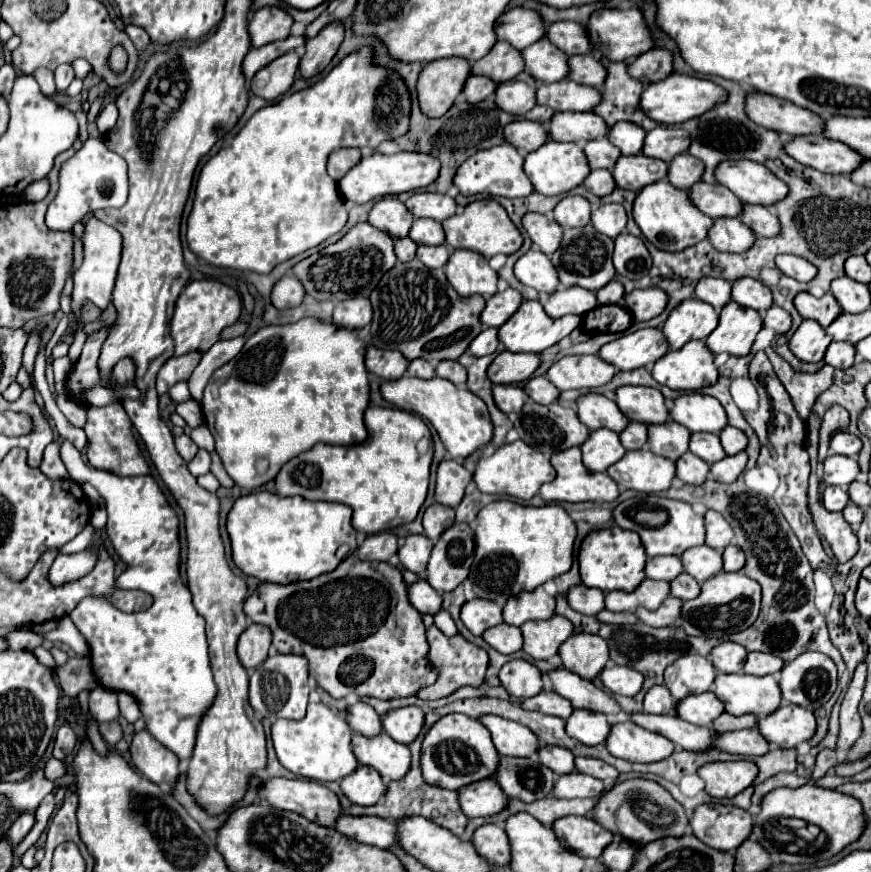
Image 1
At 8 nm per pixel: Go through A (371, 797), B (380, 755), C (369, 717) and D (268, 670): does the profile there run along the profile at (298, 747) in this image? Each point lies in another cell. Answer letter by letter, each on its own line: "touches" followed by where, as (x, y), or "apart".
A: touches (349, 773)
B: touches (352, 750)
C: touches (347, 722)
D: touches (294, 718)

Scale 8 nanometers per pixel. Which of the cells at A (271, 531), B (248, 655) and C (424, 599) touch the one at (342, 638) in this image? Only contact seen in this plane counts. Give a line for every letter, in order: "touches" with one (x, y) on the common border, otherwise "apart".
A: touches (301, 580)
B: touches (265, 626)
C: touches (411, 604)

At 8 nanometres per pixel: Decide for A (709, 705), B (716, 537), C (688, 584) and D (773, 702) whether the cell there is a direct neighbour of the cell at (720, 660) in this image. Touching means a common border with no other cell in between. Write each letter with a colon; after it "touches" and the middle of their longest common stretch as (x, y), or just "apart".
A: apart
B: apart
C: apart
D: touches (730, 672)

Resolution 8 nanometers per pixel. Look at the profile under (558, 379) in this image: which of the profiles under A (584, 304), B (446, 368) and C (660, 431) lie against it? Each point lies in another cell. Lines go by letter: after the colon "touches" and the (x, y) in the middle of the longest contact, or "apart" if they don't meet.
A: apart
B: apart
C: apart

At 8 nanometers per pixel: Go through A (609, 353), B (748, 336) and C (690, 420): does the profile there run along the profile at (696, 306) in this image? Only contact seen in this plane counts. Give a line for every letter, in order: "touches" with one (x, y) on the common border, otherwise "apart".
A: touches (665, 337)
B: touches (714, 328)
C: apart

